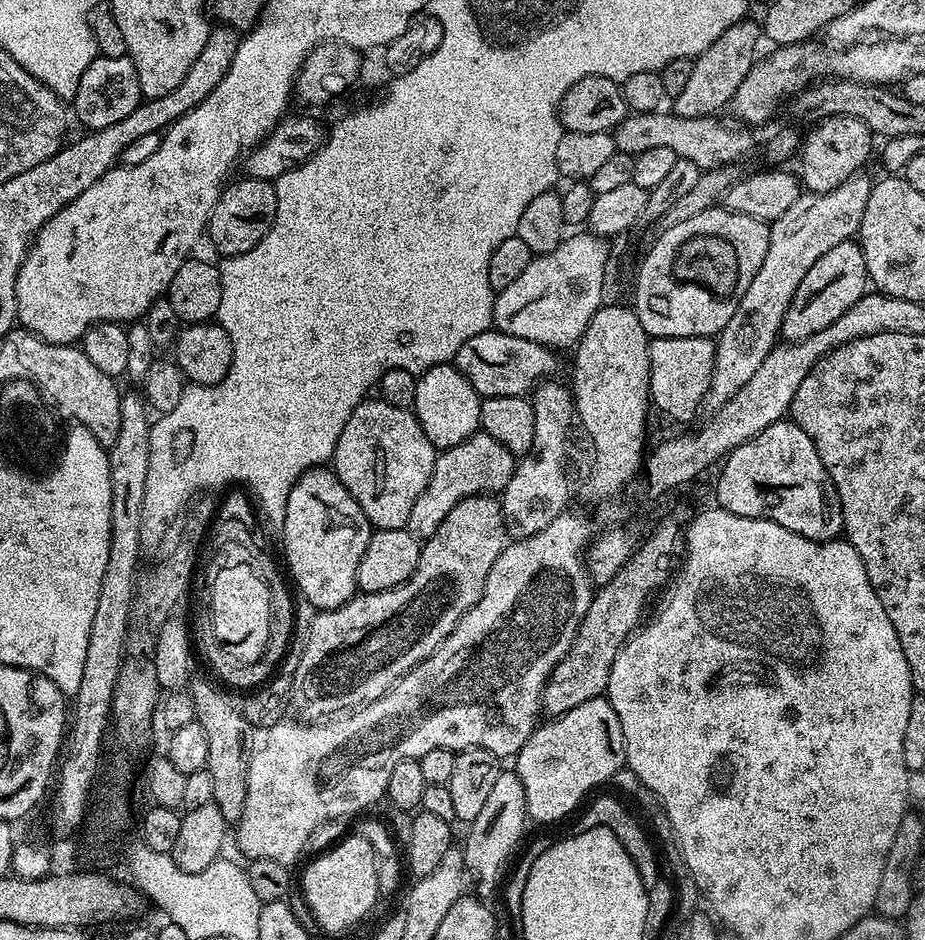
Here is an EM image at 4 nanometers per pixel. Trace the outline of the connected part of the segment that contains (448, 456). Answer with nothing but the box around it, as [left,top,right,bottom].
[408,430,517,542]

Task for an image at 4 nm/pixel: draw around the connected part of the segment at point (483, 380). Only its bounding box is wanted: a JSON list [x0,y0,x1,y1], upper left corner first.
[455,330,556,398]

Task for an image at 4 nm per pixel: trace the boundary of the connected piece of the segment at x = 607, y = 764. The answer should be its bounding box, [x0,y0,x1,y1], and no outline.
[514,696,625,824]

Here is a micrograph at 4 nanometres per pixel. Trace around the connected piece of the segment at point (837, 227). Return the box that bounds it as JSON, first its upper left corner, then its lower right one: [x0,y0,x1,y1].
[706,174,873,410]

